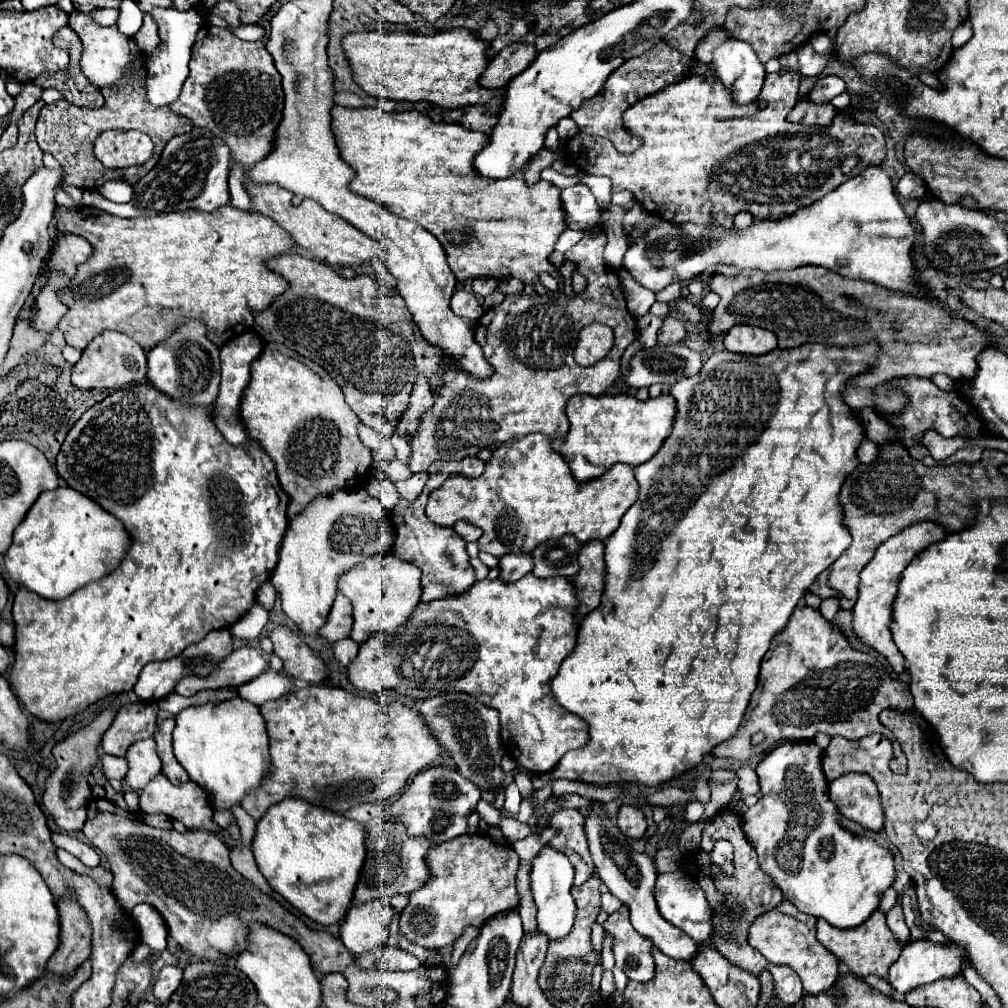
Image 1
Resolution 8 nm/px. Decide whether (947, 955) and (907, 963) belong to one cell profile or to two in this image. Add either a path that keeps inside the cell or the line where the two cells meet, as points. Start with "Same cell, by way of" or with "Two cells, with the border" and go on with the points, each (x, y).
Same cell, by way of (927, 954)

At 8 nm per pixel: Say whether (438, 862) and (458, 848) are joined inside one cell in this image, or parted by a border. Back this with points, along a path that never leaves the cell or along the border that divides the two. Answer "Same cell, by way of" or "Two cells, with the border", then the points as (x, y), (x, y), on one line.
Same cell, by way of (448, 856)

